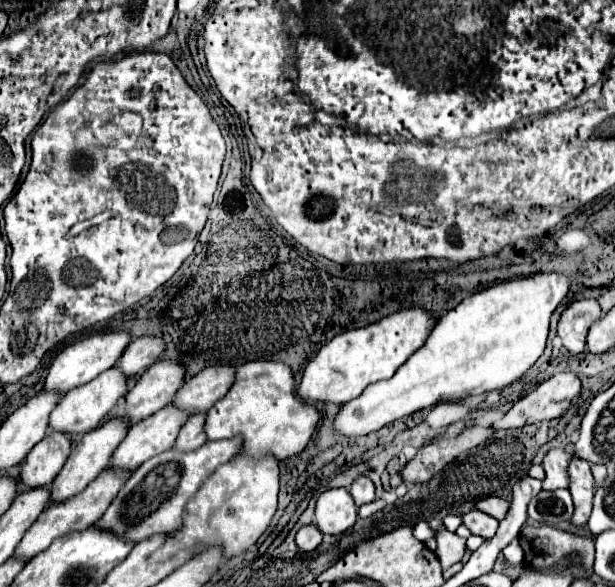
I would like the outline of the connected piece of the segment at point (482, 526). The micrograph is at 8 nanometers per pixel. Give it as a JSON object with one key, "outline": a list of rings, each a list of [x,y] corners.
{"outline":[[[470,510],[468,514],[462,516],[462,524],[476,536],[482,538],[492,538],[498,528],[498,520],[490,518],[488,514],[482,514],[480,510]]]}

